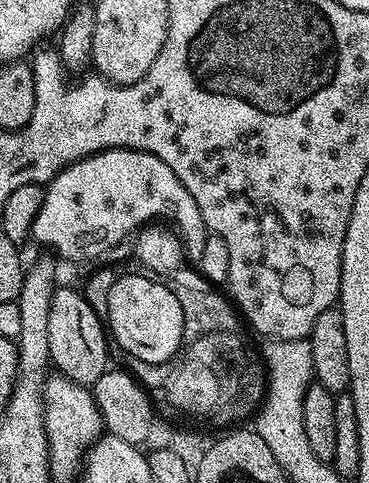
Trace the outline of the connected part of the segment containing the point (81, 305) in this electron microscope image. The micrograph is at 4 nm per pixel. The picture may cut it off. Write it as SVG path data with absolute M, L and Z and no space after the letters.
M54 288L53 298L51 299L51 313L47 315L47 343L49 344L49 359L52 368L60 376L71 379L80 385L92 387L99 379L99 375L103 375L107 368L105 337L107 341L106 326L99 314L92 309L92 305L85 298L84 292L77 291L76 293L73 289Z

